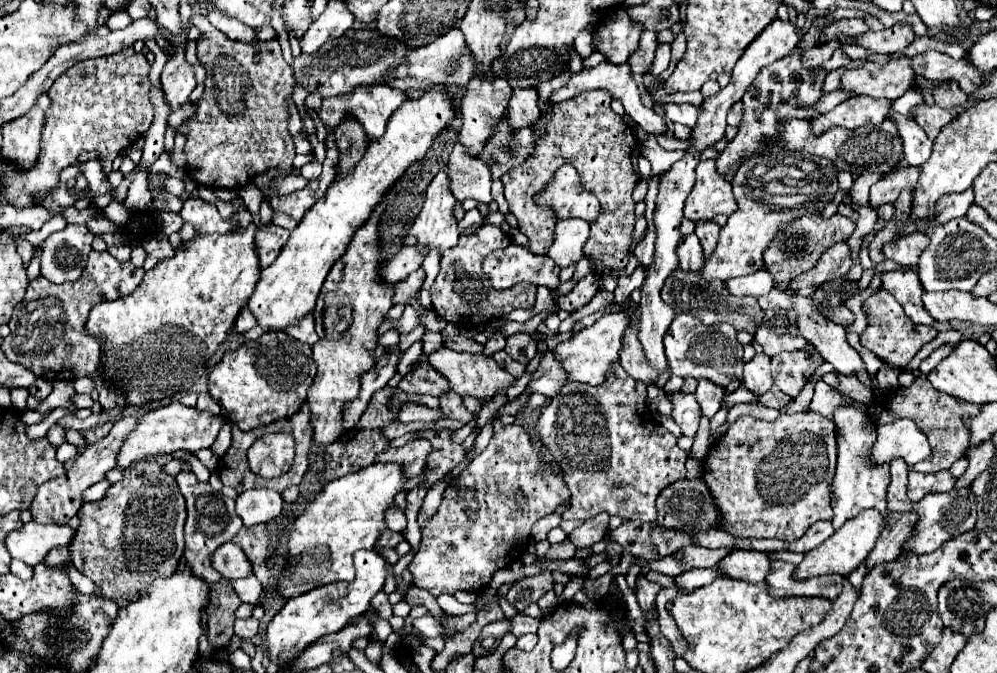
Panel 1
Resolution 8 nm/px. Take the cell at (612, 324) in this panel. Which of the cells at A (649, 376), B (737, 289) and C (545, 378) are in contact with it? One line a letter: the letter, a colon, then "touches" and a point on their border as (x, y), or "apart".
A: touches (622, 339)
B: apart
C: touches (560, 366)

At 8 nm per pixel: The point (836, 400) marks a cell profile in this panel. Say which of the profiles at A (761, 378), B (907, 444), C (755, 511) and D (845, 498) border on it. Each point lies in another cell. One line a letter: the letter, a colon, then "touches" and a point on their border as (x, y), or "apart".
A: apart
B: apart
C: touches (820, 415)
D: touches (848, 404)

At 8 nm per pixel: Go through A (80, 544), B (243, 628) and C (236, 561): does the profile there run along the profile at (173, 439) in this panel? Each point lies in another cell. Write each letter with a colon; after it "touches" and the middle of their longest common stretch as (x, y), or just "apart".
A: touches (137, 461)
B: apart
C: apart

